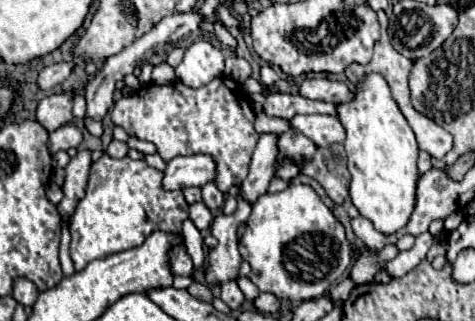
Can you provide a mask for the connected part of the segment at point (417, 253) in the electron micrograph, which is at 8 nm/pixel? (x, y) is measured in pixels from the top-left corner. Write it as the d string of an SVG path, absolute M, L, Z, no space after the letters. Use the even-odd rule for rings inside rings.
M431 233L419 235L415 245L409 251L401 251L395 259L391 259L387 263L387 271L391 273L391 277L401 277L401 275L409 273L411 269L415 269L427 257L427 251L429 251L431 245L433 245L433 235Z

